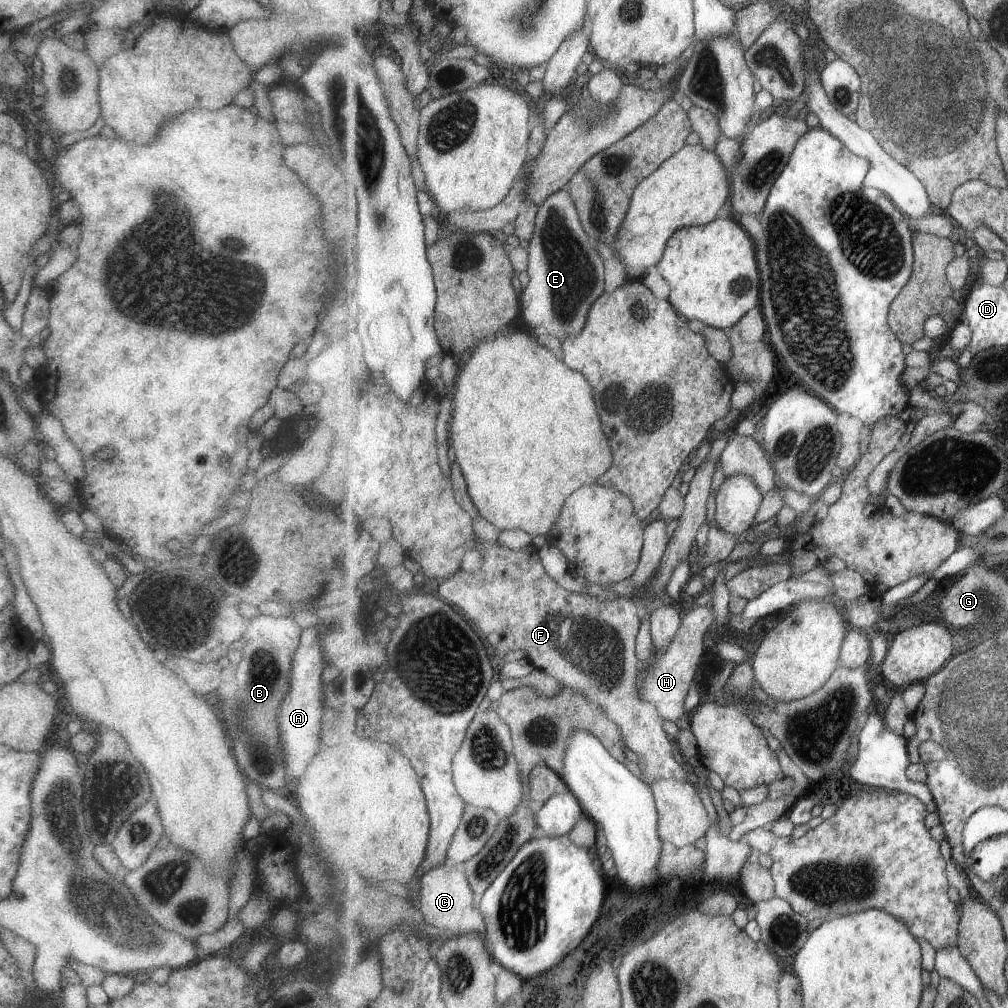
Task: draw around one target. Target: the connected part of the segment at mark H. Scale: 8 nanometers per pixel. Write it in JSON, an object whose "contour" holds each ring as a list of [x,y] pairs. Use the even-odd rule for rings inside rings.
{"contour":[[[711,602],[709,604],[683,611],[681,626],[671,646],[663,654],[655,652],[654,664],[642,669],[643,680],[639,684],[639,697],[648,703],[656,704],[660,715],[665,720],[673,721],[676,724],[686,716],[687,698],[689,698],[693,682],[699,674],[701,658],[705,654],[705,636],[708,635],[715,622],[715,612],[713,612]]]}

